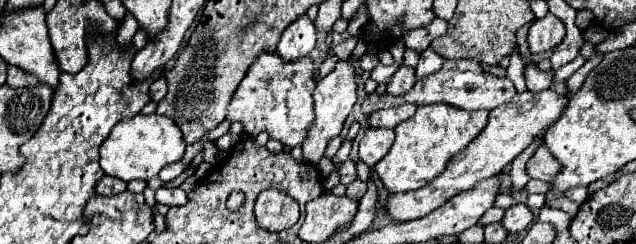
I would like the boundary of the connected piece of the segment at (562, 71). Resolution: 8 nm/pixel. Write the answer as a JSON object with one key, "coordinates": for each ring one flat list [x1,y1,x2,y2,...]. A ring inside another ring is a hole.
{"coordinates":[[577,56,577,58,575,58,575,60,571,60,569,64,565,64,565,66,557,68,557,70,553,72,553,84,567,80,567,78,569,78,577,68,581,68,583,64,585,64,585,58,583,58,583,56]]}

